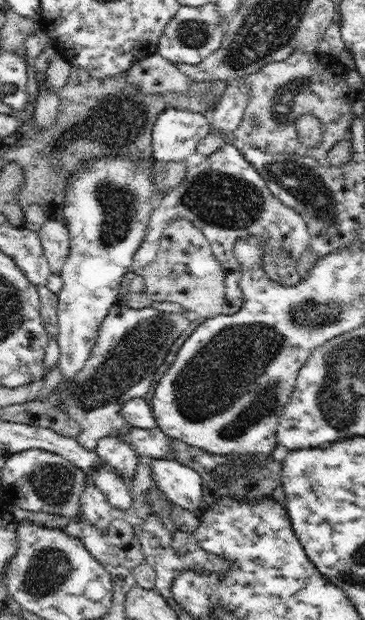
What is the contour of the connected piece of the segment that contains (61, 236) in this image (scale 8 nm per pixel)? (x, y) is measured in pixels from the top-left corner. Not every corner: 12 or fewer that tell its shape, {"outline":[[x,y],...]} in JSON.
{"outline":[[53,214],[38,231],[51,273],[69,255],[67,226]]}

